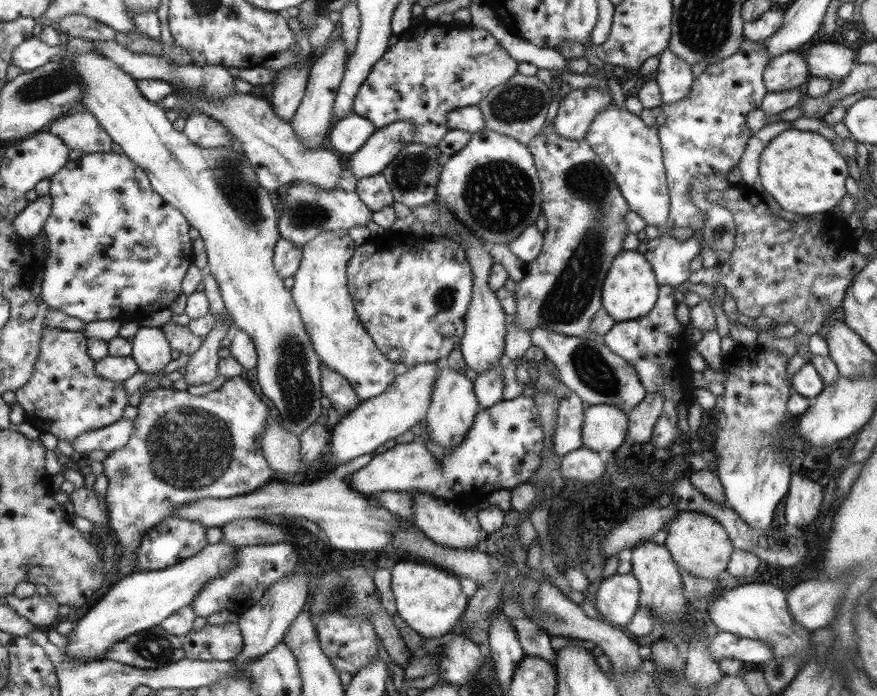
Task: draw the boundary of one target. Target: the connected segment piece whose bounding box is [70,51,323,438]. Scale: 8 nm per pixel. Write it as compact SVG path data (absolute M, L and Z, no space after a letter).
M90 51L70 61L83 80L85 90L84 109L94 113L102 126L112 135L117 147L145 170L158 195L176 210L182 211L184 218L198 230L205 242L208 266L211 275L218 282L227 315L234 327L244 330L254 341L257 350L256 378L264 393L272 400L282 422L280 427L286 432L300 437L306 433L322 414L320 399L322 392L322 365L314 349L314 343L307 334L299 307L294 296L282 284L282 276L272 264L274 246L279 241L279 220L274 216L274 204L268 189L260 185L256 168L252 166L240 149L232 147L201 147L193 143L183 132L174 130L173 122L166 117L166 109L161 103L148 102L140 94L138 82L126 74L120 65L106 59L104 55Z

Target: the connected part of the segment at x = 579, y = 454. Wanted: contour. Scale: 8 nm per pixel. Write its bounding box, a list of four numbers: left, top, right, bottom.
[560,447,606,482]

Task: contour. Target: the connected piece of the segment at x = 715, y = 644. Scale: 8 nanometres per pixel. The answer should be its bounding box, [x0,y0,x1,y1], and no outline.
[709,631,773,665]

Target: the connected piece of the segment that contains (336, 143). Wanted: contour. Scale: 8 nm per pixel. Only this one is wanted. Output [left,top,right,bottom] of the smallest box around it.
[327,112,375,154]

